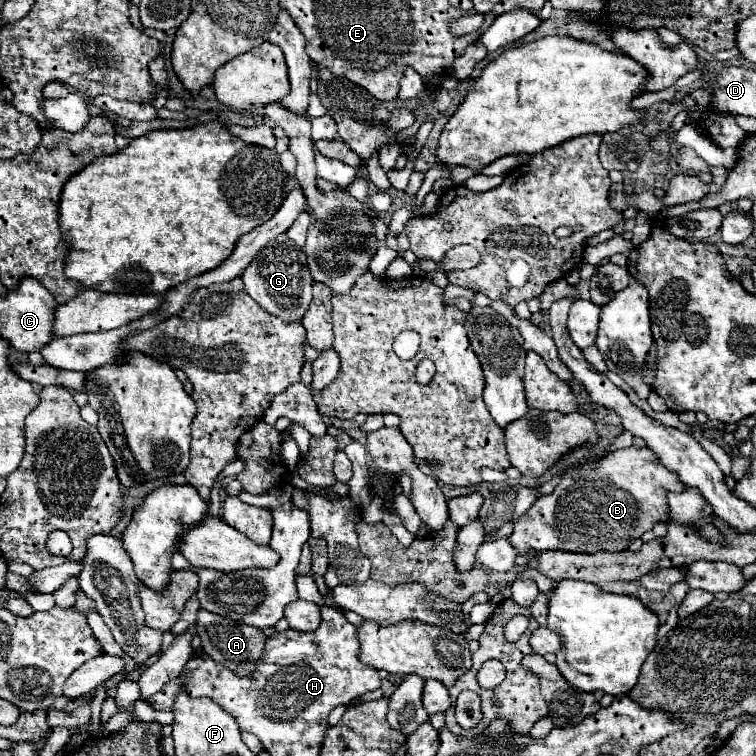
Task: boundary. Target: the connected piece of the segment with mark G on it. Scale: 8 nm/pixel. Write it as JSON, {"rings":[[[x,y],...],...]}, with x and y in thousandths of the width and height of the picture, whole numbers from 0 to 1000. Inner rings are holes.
{"rings":[[[378,310],[368,312],[349,331],[344,331],[344,336],[320,360],[320,370],[323,370],[325,386],[341,399],[341,405],[349,405],[354,415],[376,426],[399,426],[413,399],[415,370],[405,352],[405,336],[397,325],[386,323],[386,317],[381,317]]]}

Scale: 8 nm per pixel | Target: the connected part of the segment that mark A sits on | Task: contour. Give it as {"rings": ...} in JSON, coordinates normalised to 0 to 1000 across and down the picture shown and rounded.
{"rings":[[[265,807],[262,810],[262,841],[267,844],[267,860],[286,870],[288,878],[299,881],[302,886],[307,886],[315,894],[331,892],[336,884],[336,876],[349,865],[349,849],[352,841],[339,833],[336,828],[320,825],[320,823],[307,823],[304,817],[280,812],[275,807]]]}

